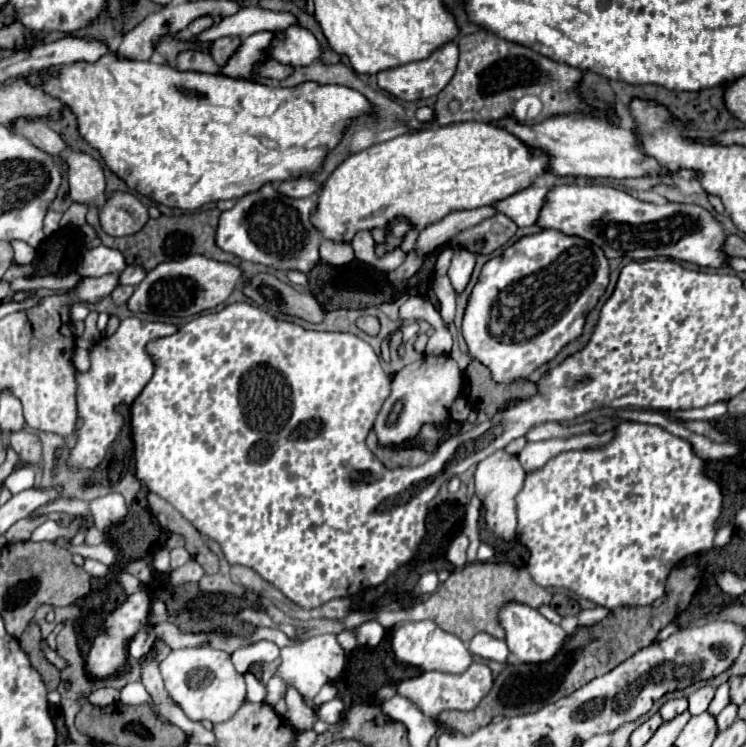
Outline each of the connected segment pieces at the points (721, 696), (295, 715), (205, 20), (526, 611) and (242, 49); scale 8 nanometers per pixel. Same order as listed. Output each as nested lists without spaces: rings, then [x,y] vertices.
[[[722,684],[718,690],[716,690],[716,696],[714,700],[710,702],[708,706],[708,712],[712,712],[712,716],[718,716],[726,706],[728,706],[730,698],[728,698],[728,684]]]
[[[292,688],[288,690],[286,694],[286,720],[296,728],[296,730],[306,730],[306,728],[312,728],[316,722],[318,722],[318,716],[316,716],[316,708],[306,704],[302,700],[302,696]]]
[[[200,16],[200,18],[192,20],[192,24],[188,24],[188,30],[190,30],[192,34],[200,34],[202,30],[206,30],[206,28],[210,28],[210,26],[212,26],[212,18],[210,18],[210,16]]]
[[[506,604],[500,610],[500,622],[506,630],[506,644],[512,652],[512,658],[520,664],[540,664],[544,660],[554,660],[556,652],[560,652],[560,644],[564,644],[566,630],[560,624],[546,620],[538,610],[524,604]]]
[[[256,32],[244,38],[240,46],[232,52],[232,56],[226,60],[226,64],[220,68],[220,72],[230,78],[260,80],[260,74],[256,72],[256,68],[260,68],[264,62],[272,58],[266,52],[266,48],[272,46],[274,38],[276,38],[274,32]]]

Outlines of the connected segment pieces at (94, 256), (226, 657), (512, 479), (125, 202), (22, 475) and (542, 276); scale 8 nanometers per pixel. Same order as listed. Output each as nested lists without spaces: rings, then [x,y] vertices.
[[[104,244],[90,248],[82,254],[78,264],[80,276],[104,276],[104,274],[120,274],[126,268],[124,256],[118,250],[112,250]]]
[[[182,648],[172,650],[166,660],[160,662],[166,690],[182,706],[184,714],[194,720],[210,720],[212,724],[230,720],[246,700],[244,676],[236,672],[230,654],[216,648]]]
[[[499,450],[499,453],[484,459],[484,468],[476,468],[476,496],[484,504],[486,526],[492,534],[510,540],[516,534],[516,496],[524,486],[524,468],[520,468],[518,456]]]
[[[118,192],[108,196],[100,208],[100,226],[110,236],[136,234],[148,222],[148,208],[132,194]]]
[[[24,466],[24,468],[18,468],[14,470],[8,478],[6,478],[6,488],[12,492],[12,494],[18,494],[22,490],[28,490],[32,488],[36,482],[34,482],[34,468],[32,466]]]
[[[554,228],[522,236],[518,242],[508,246],[502,256],[488,260],[480,270],[462,320],[462,336],[470,356],[480,360],[498,384],[526,380],[536,368],[554,360],[566,344],[582,336],[586,316],[606,292],[608,282],[608,258],[602,248],[596,248],[596,244],[588,244],[588,240],[580,240],[580,236],[564,236]]]

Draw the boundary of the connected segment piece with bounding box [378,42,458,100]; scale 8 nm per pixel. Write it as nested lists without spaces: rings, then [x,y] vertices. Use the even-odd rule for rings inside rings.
[[[450,42],[444,48],[436,50],[428,60],[410,62],[410,64],[404,64],[400,68],[380,72],[378,86],[400,100],[420,100],[420,98],[436,96],[444,90],[444,84],[448,84],[448,80],[452,80],[452,72],[456,72],[456,56],[458,56],[458,48],[454,42]]]

